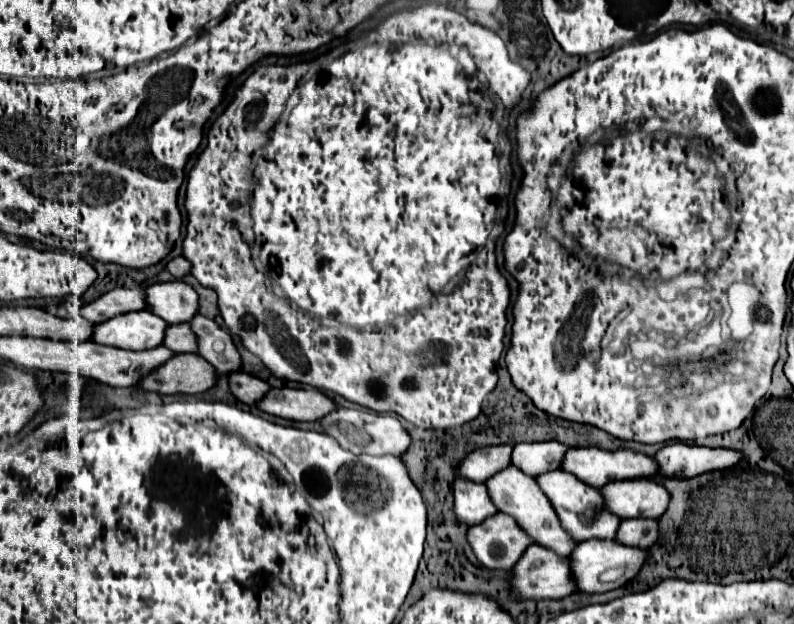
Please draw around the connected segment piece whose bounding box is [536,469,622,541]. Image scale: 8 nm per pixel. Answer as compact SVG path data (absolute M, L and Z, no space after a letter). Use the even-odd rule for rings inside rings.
M562 469L556 471L548 471L544 475L540 475L538 485L542 485L542 491L548 495L550 503L554 505L562 527L578 541L586 541L588 537L596 537L596 539L612 539L616 537L616 531L620 527L620 517L610 513L604 505L604 495L596 489L590 487L586 483L582 483L578 477L574 477L572 473L566 473ZM598 507L600 507L600 519L598 519Z

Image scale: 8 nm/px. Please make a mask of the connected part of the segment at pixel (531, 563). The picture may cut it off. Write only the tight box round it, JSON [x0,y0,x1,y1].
[512,545,578,599]

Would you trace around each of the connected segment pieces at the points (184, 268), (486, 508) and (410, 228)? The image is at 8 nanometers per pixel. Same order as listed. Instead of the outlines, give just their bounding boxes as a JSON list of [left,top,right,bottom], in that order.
[[168,257,190,279],[454,477,498,525],[184,5,530,429]]

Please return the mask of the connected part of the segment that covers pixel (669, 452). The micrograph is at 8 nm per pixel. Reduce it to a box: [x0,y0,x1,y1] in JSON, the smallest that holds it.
[654,443,744,479]

